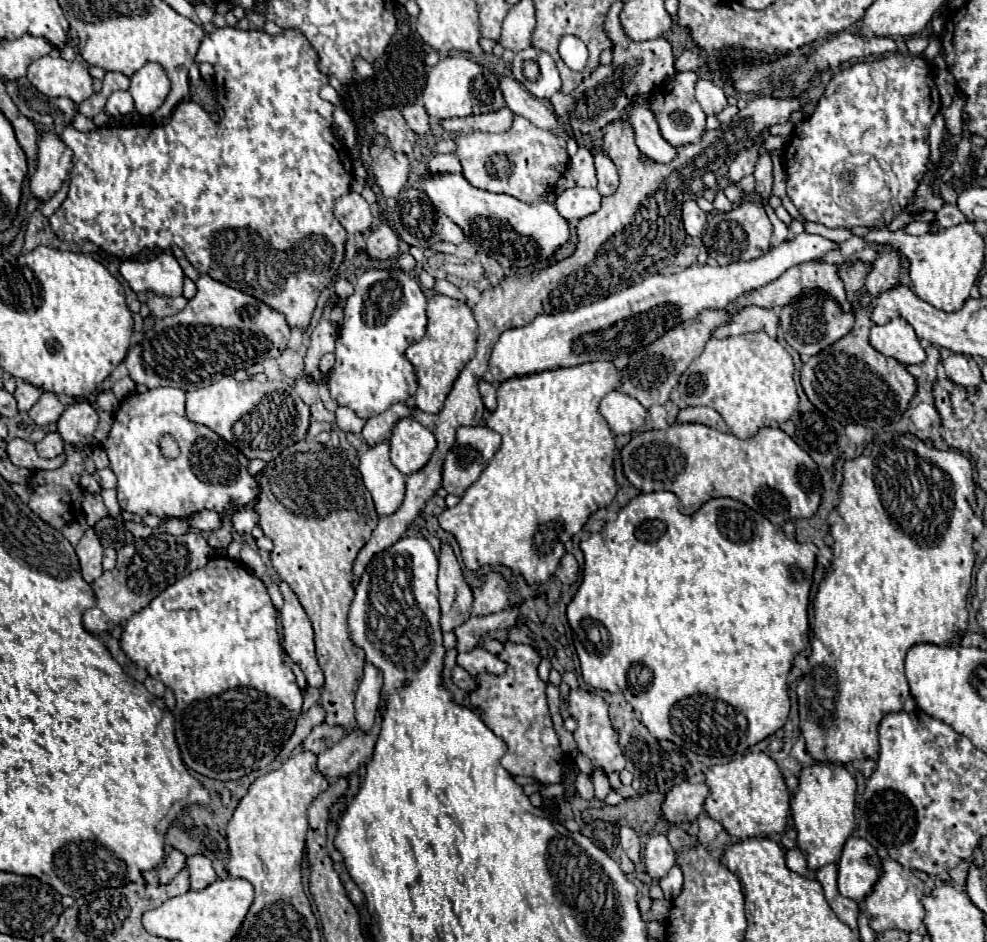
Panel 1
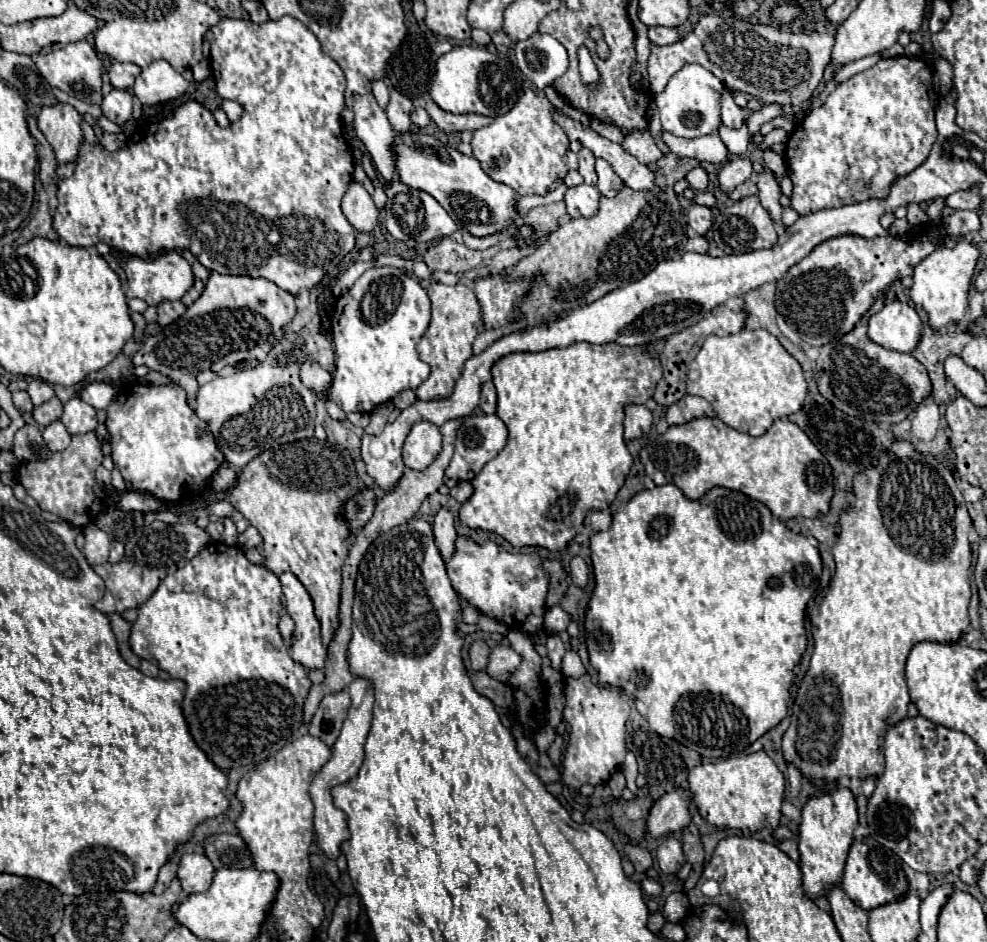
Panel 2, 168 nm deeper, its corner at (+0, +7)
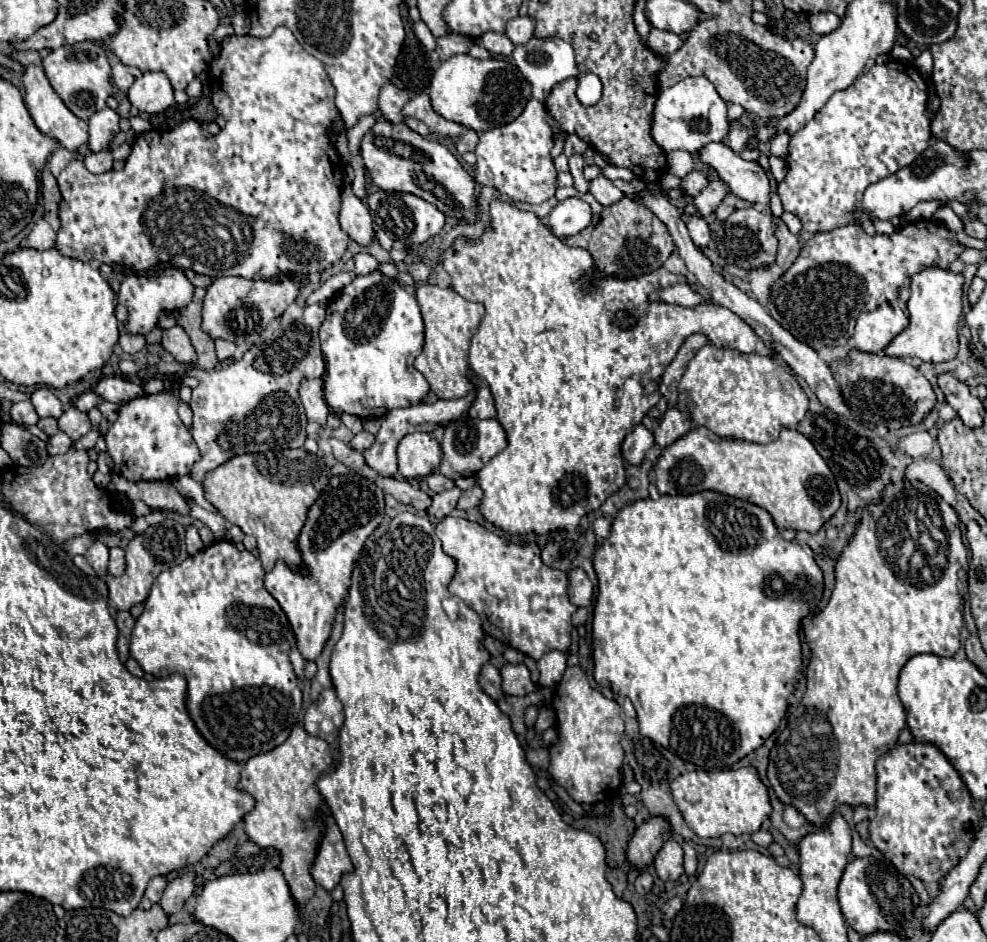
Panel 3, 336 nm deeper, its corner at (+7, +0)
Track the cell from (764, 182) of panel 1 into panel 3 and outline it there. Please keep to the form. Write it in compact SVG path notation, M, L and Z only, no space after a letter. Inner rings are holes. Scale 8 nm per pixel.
M773 217L773 227L775 227L775 237L779 239L779 249L777 249L777 265L787 271L789 265L797 259L801 247L799 247L799 237L793 235L787 225L781 221L781 217Z

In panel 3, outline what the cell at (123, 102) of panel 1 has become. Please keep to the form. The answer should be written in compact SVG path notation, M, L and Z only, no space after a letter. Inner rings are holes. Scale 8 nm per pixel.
M105 107L89 119L89 151L107 149L115 133L119 133L119 115L111 107Z

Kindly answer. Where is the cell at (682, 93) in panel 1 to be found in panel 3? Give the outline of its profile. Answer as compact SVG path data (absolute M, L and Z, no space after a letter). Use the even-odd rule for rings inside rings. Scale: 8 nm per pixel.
M685 77L673 87L659 91L653 111L651 137L663 151L669 153L675 149L685 149L689 153L697 153L711 141L723 141L727 131L727 105L707 77Z

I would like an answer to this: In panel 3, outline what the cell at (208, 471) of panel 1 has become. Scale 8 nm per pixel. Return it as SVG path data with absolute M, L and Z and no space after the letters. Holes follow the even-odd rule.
M141 395L119 407L115 423L109 427L107 453L115 467L113 471L129 481L163 481L189 475L195 461L201 459L199 447L191 437L191 431L181 423L177 415L175 395Z

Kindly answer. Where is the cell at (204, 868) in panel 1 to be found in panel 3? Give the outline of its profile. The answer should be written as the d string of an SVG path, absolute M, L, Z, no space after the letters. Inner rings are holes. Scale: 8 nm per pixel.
M185 869L185 871L181 871L181 873L167 885L167 889L165 889L165 893L163 893L161 901L159 901L167 915L179 911L179 909L185 905L185 901L195 893L195 889L197 889L195 877L197 877L197 875L195 875L193 871Z

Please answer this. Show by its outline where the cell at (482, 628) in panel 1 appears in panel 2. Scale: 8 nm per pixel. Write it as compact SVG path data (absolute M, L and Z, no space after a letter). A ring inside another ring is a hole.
M474 642L470 648L470 666L474 672L484 672L490 660L490 646L482 642Z

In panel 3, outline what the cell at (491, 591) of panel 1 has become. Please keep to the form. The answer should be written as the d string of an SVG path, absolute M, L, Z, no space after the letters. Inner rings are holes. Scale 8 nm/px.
M445 517L437 525L437 537L449 557L455 559L455 575L449 593L463 599L481 619L483 631L505 645L539 661L547 651L567 651L571 643L569 619L577 609L567 595L567 573L541 563L539 547L505 543L479 523L461 517Z

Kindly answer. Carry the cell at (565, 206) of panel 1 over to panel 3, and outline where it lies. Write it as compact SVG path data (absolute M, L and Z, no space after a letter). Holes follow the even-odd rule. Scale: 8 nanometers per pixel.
M569 197L561 201L547 217L547 227L559 239L577 235L591 223L591 207L579 197Z

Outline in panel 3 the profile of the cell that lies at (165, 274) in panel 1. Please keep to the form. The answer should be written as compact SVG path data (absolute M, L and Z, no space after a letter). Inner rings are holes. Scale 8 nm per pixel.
M167 267L161 271L161 275L129 275L121 283L121 291L117 295L117 301L127 305L129 319L125 323L125 331L129 333L141 333L147 335L155 325L161 313L175 311L185 307L193 297L193 285L187 281L185 273L179 267Z

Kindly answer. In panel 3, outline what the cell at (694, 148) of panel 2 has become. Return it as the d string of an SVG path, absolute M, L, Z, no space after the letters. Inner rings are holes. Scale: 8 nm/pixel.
M709 143L697 151L703 165L717 171L719 179L741 199L769 205L769 179L755 161L743 161L725 143Z

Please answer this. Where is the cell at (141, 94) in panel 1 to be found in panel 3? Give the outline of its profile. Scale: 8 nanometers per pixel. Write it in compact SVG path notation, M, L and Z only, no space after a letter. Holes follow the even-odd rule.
M157 71L151 75L143 73L127 91L127 97L133 107L143 113L161 113L173 105L173 87L165 73Z

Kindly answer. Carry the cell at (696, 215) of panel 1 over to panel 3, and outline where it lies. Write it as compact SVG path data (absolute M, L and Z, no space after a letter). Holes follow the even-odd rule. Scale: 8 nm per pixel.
M691 215L689 221L687 221L687 229L689 229L689 235L691 235L693 243L695 243L699 249L709 243L711 231L709 231L707 221L705 221L701 215Z

